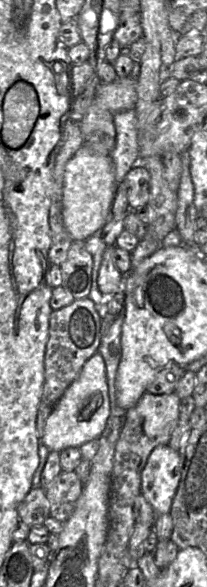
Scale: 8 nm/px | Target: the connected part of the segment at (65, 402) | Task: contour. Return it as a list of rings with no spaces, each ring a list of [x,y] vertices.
[[[95,353],[83,365],[78,378],[68,386],[49,415],[41,442],[50,451],[61,452],[68,447],[80,447],[98,439],[106,428],[110,416],[110,400],[106,366],[100,353]]]

